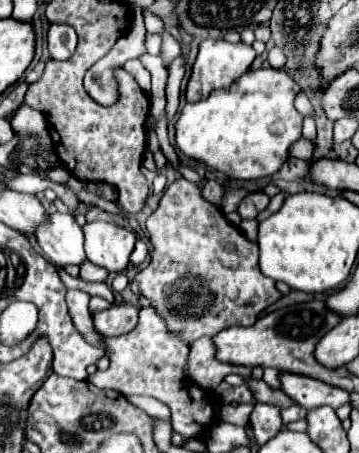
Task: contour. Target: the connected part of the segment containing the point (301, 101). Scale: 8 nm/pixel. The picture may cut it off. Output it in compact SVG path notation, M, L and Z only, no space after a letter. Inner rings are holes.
M298 93L298 95L296 95L294 107L296 107L304 117L306 117L306 115L314 115L314 109L312 109L312 105L310 105L310 101L308 101L308 97L306 97L304 93Z

